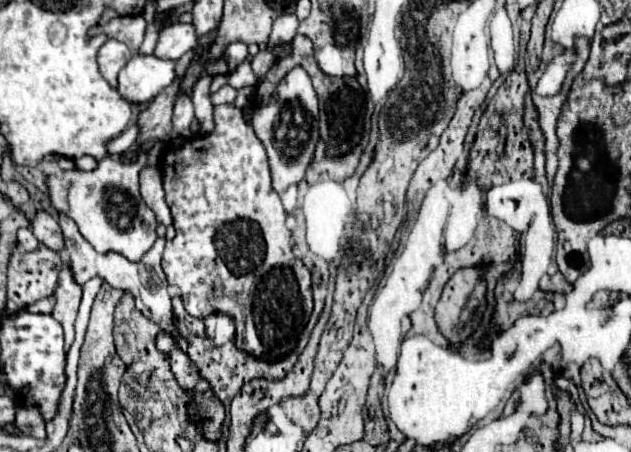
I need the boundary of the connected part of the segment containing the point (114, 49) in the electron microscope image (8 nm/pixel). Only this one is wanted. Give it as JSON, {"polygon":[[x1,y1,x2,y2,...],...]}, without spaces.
{"polygon":[[108,39,100,51,98,51,98,65,100,65,100,73,102,77,110,83,110,87,118,87,118,71,130,61,132,51,116,41,116,39]]}

